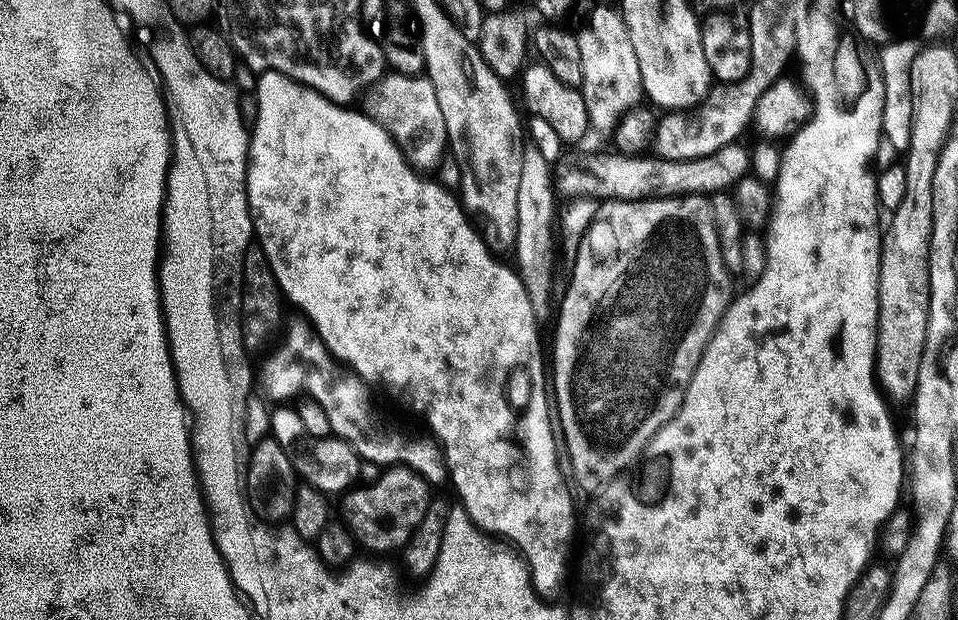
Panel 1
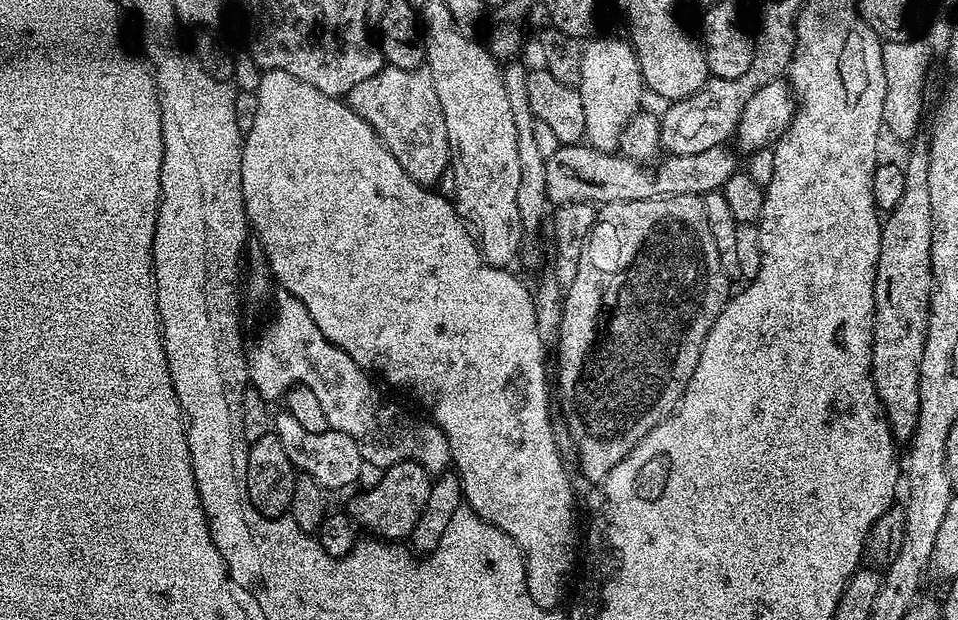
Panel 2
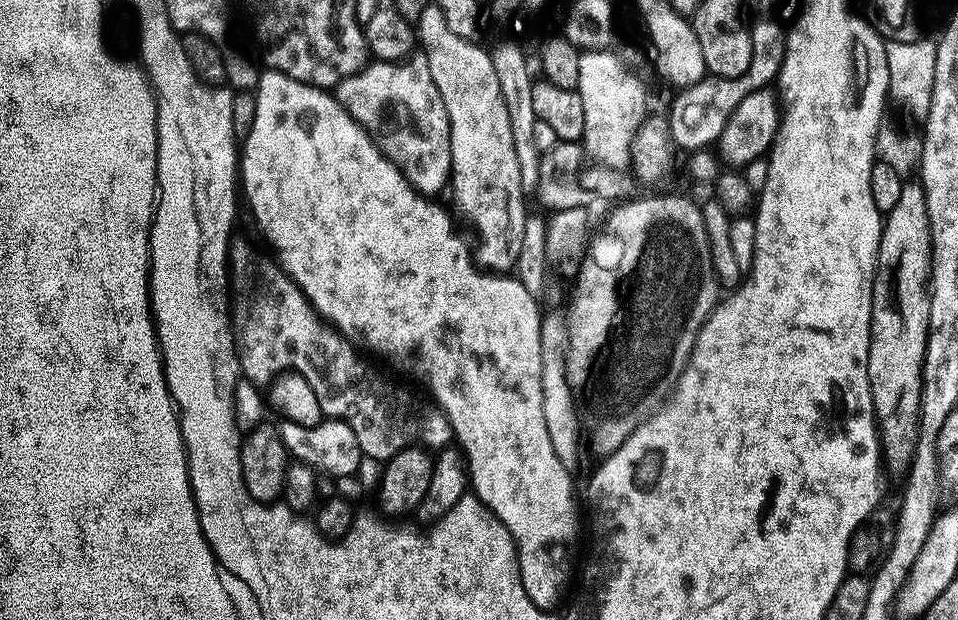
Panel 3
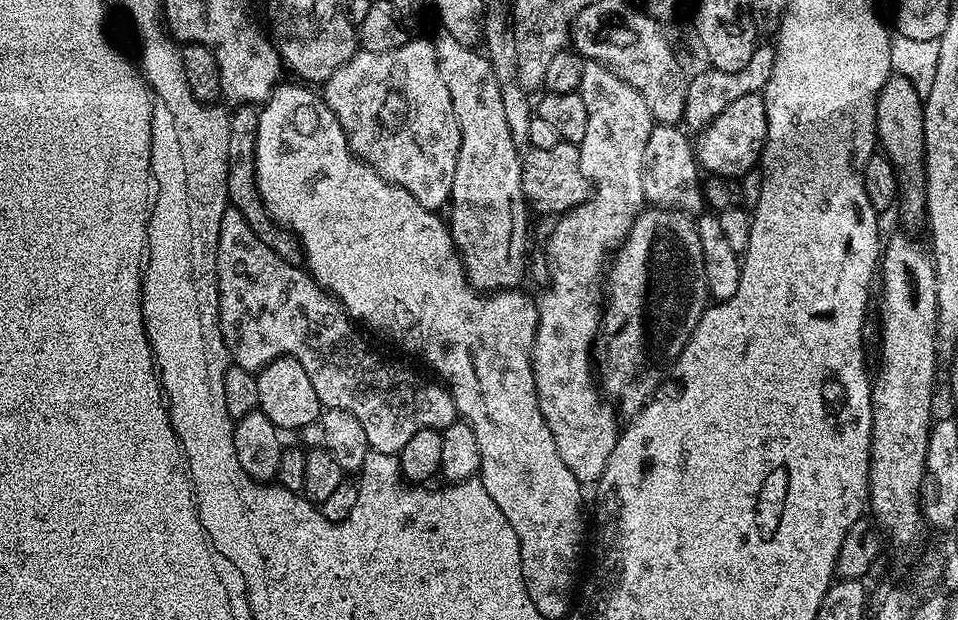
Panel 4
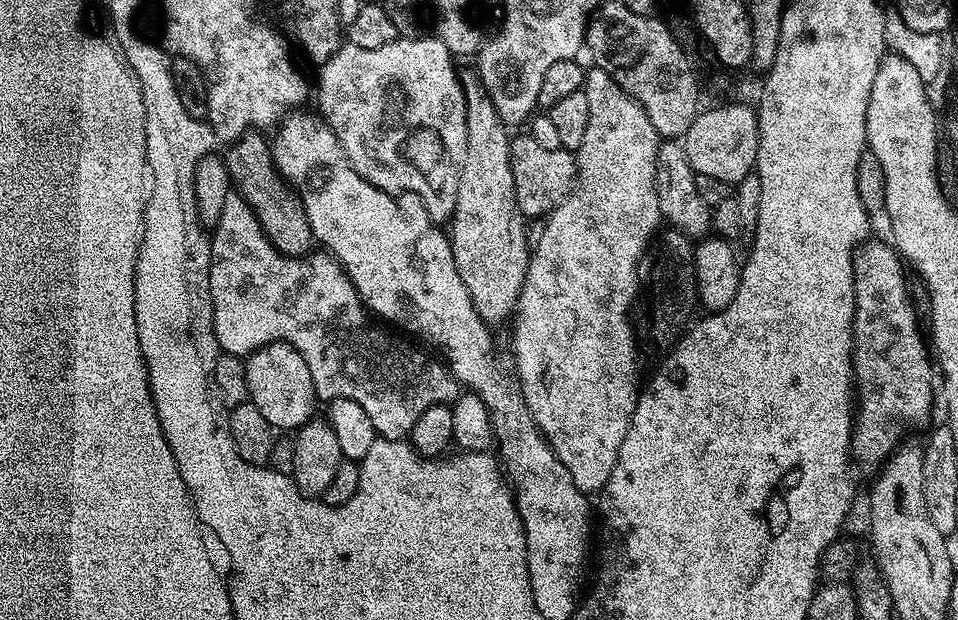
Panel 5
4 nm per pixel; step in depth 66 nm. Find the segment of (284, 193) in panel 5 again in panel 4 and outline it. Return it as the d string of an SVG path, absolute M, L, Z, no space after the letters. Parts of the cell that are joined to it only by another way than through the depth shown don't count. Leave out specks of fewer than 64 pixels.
M237 105L228 124L227 138L227 194L231 207L236 208L246 218L247 224L258 238L265 242L284 262L292 267L301 267L304 261L304 250L295 233L276 223L265 209L258 194L256 180L256 150L259 111L255 105Z

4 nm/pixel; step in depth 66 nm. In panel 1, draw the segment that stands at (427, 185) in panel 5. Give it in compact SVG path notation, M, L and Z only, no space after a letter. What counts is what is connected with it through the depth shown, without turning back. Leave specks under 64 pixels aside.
M399 74L385 75L382 83L375 89L376 100L372 100L366 107L367 115L377 120L384 129L392 135L392 141L402 150L402 154L408 159L408 163L417 170L432 168L449 147L446 134L446 122L442 118L442 106L438 106L438 94L434 94L434 86L428 81L427 75L402 76Z

